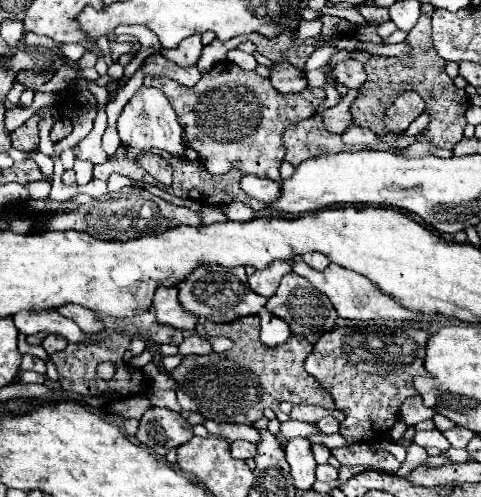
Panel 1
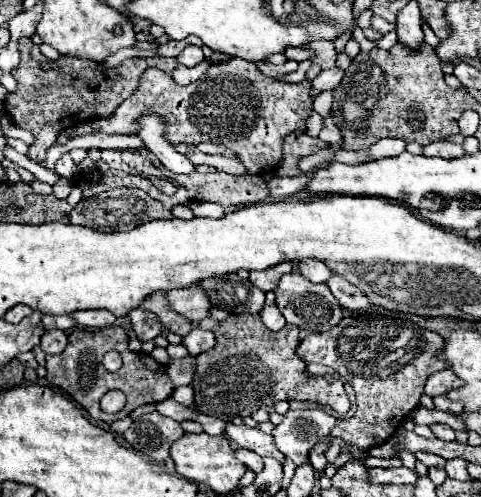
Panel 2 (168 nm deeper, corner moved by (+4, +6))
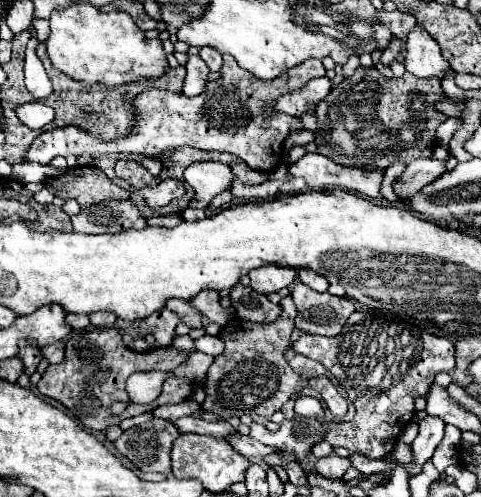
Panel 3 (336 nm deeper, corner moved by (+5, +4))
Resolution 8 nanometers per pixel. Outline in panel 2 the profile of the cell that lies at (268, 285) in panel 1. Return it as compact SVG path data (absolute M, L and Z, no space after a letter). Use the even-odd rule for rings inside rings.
M282 262L282 264L276 264L276 266L260 270L260 272L250 272L250 282L256 288L260 288L262 292L268 292L268 290L276 288L280 276L286 272L292 272L292 262Z

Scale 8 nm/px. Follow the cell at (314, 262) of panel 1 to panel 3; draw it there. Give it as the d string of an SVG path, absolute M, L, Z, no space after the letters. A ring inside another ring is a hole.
M301 268L297 276L299 276L299 282L303 282L305 286L309 286L311 290L317 290L317 292L327 292L327 288L329 288L329 282L327 282L323 276L319 276L317 272L313 272L313 270Z

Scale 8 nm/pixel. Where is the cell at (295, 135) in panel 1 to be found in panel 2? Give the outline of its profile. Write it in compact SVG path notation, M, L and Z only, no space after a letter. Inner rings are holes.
M290 132L284 138L284 156L278 166L278 176L302 176L298 162L314 152L314 138L304 132Z

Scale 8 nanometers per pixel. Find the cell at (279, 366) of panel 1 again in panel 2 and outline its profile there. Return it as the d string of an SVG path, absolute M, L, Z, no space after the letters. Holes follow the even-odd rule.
M230 314L214 330L216 346L196 356L194 394L196 406L206 416L214 416L226 422L250 416L254 410L274 406L278 400L310 400L326 406L338 414L346 414L350 408L348 396L340 380L312 378L306 372L306 364L296 356L300 344L298 328L286 324L282 330L268 330L258 314Z

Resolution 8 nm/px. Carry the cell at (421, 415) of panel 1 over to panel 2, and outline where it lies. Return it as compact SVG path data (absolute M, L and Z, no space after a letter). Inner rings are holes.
M448 368L446 370L440 370L436 374L432 374L428 380L426 380L426 386L424 386L424 394L428 394L430 398L436 398L438 394L444 394L448 388L456 388L460 386L462 382L454 376L454 372L450 372Z

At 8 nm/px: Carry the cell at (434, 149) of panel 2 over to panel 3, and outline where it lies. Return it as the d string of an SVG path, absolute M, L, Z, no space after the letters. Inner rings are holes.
M417 158L397 178L397 182L393 184L393 190L403 204L409 204L407 198L411 198L411 194L417 194L427 182L439 178L439 174L443 174L443 172L445 172L445 162L443 160Z

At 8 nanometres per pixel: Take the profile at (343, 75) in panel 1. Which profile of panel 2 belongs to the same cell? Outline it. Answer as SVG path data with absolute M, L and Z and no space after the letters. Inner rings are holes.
M338 66L334 68L328 68L328 70L322 70L314 80L312 80L312 96L318 96L320 92L324 90L334 90L340 80L344 76L344 70L340 70Z

